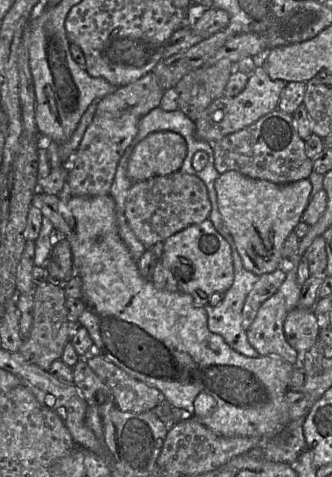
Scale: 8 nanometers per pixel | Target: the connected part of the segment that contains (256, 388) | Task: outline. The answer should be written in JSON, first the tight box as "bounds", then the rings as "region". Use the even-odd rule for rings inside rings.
{"bounds":[58,182,294,440],"region":[[[65,182],[64,190],[58,194],[58,197],[65,203],[76,220],[75,228],[72,228],[68,234],[59,235],[59,237],[63,237],[69,242],[72,252],[74,274],[78,275],[82,281],[82,300],[85,308],[83,313],[80,315],[77,324],[87,329],[92,341],[94,342],[94,351],[125,371],[131,377],[159,390],[162,393],[164,402],[167,405],[185,410],[190,417],[196,418],[198,422],[219,436],[257,437],[262,440],[271,440],[281,433],[291,422],[285,395],[288,392],[288,384],[294,366],[280,357],[260,356],[258,358],[251,358],[233,350],[220,335],[212,333],[208,329],[208,316],[204,307],[197,307],[194,305],[193,299],[190,295],[179,290],[175,292],[161,290],[156,288],[152,281],[145,280],[139,273],[138,263],[132,258],[128,248],[118,235],[115,201],[109,194],[96,197],[74,196],[67,192]],[[201,393],[211,396],[216,403],[215,409],[204,417],[195,415],[194,401]]]}

